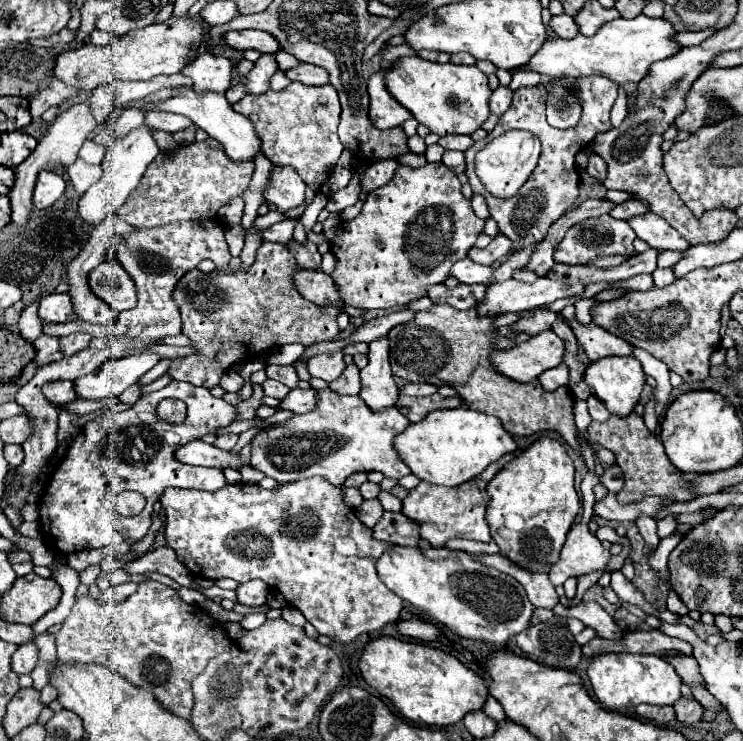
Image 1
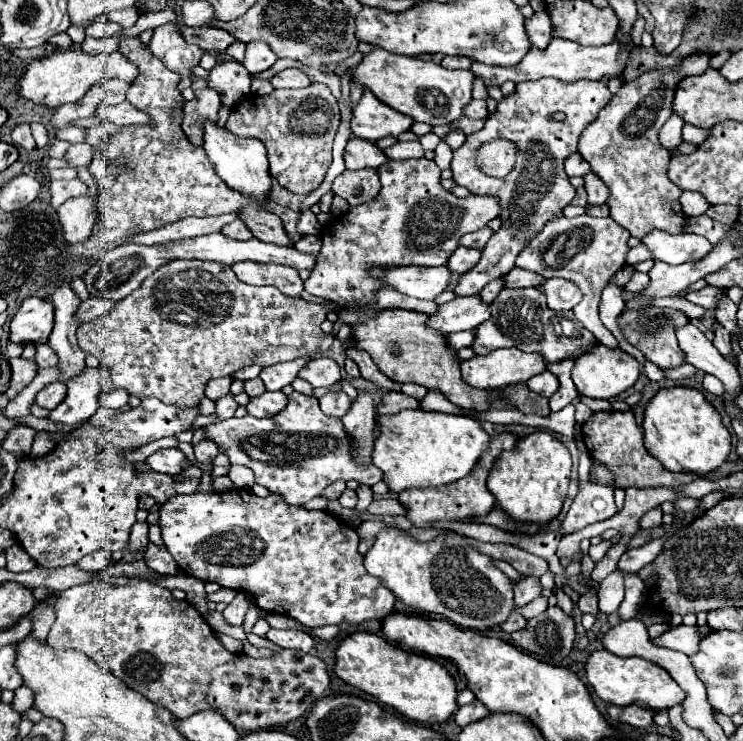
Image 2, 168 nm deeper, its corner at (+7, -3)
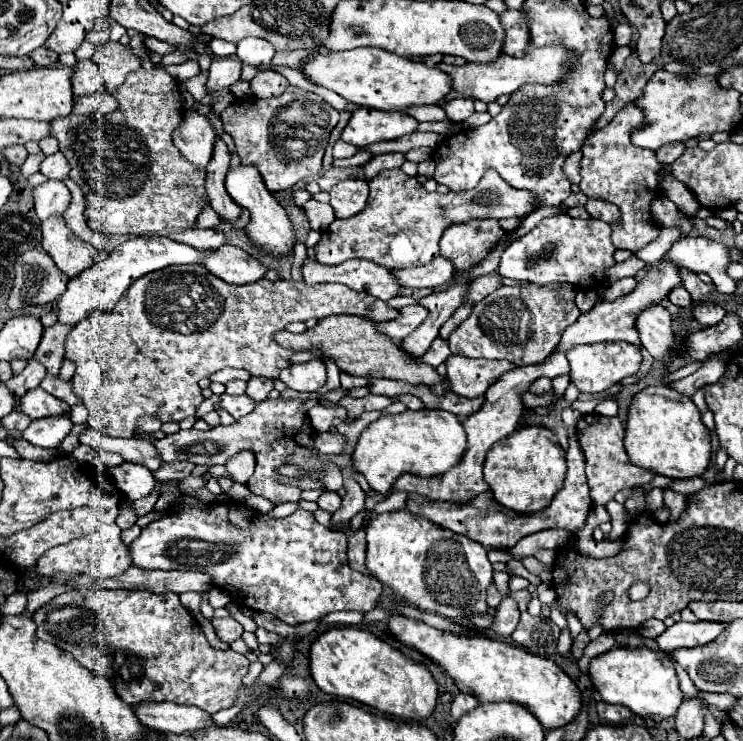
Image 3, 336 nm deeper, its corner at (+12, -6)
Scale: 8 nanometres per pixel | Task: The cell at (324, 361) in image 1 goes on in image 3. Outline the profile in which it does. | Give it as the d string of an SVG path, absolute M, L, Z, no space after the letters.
M322 360L292 364L280 372L280 380L298 392L318 392L326 384L326 366Z

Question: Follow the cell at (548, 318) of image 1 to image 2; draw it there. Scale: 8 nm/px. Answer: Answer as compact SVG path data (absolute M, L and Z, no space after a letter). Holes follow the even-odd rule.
M527 287L527 289L501 289L499 295L493 299L493 303L489 305L491 317L475 327L475 339L471 343L471 349L475 351L475 355L487 355L495 349L501 347L517 347L525 353L541 353L543 359L547 363L555 363L555 361L563 361L565 357L569 357L575 349L581 349L577 353L583 355L585 351L593 349L597 345L597 339L573 317L573 311L553 311L545 305L543 293L535 287ZM555 317L567 317L571 319L577 327L579 327L579 337L565 337L565 335L557 335L555 333Z

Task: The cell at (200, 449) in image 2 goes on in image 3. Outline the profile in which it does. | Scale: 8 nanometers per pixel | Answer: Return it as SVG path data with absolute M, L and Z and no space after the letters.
M190 460L168 462L168 464L162 464L162 468L154 472L154 478L160 480L160 482L166 482L166 480L184 480L186 476L192 474L194 468L196 468L196 466L194 466Z

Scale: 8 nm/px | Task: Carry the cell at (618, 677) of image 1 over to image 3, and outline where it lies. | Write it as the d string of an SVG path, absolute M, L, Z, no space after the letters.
M614 646L612 650L596 656L590 662L588 674L596 692L604 702L622 704L630 708L636 716L652 718L656 722L674 716L684 700L684 694L678 686L678 678L670 660L648 648L630 650L624 646Z

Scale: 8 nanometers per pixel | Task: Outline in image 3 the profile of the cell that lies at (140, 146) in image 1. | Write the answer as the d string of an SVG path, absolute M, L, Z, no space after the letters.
M50 216L46 222L42 222L42 234L42 248L70 278L78 276L94 262L94 246L90 246L90 242L80 240L68 228L64 216Z

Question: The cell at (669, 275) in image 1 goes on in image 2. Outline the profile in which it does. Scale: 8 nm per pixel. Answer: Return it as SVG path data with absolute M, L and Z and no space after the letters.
M633 273L633 277L629 279L629 283L627 283L623 289L625 289L625 291L639 293L641 289L645 289L647 283L649 283L649 275L647 275L647 273Z

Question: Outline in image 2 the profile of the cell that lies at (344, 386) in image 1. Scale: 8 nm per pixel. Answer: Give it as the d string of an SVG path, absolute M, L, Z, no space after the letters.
M333 391L323 395L319 399L319 405L321 405L321 411L329 417L343 417L351 407L351 399L343 391Z

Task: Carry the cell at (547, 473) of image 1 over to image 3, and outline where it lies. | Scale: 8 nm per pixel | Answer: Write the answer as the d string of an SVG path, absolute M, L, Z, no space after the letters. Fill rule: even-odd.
M522 426L504 440L498 440L486 454L484 480L496 502L518 514L534 514L552 502L566 476L566 454L558 438L542 426ZM564 456L564 458L562 458Z

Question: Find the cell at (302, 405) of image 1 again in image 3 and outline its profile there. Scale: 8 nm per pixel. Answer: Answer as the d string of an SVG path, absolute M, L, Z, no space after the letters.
M222 394L222 400L220 400L220 406L224 410L228 410L236 420L250 414L252 408L256 408L256 402L254 400L248 400L246 394L242 396L230 396L230 394Z

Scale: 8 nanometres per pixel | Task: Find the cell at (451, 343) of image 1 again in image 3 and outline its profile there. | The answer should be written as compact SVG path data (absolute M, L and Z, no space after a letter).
M328 316L318 322L316 328L306 330L304 334L290 334L290 332L278 332L276 342L280 342L284 348L294 350L310 350L314 346L320 348L322 356L332 356L342 372L364 376L364 378L396 378L410 384L424 384L424 386L436 386L444 384L446 392L450 390L448 378L440 376L436 368L420 362L414 356L408 356L398 342L392 342L390 336L384 336L378 330L380 322L364 320L362 316Z

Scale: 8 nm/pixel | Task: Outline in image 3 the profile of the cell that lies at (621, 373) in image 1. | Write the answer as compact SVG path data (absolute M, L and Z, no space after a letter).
M584 344L576 346L568 352L568 362L570 362L570 380L576 384L576 388L584 394L600 394L612 388L614 384L622 382L628 376L634 376L640 368L642 354L638 352L636 346L632 344Z

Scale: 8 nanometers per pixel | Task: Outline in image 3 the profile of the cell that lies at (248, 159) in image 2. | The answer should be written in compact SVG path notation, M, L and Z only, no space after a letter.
M254 164L230 166L226 172L226 190L238 206L250 210L250 214L252 214L252 220L246 226L246 234L250 240L254 240L258 246L266 248L274 256L288 254L294 248L294 232L292 232L292 224L286 216L286 210L280 206L280 202L274 198L274 194L268 192L268 188L266 188L260 172L254 168Z

